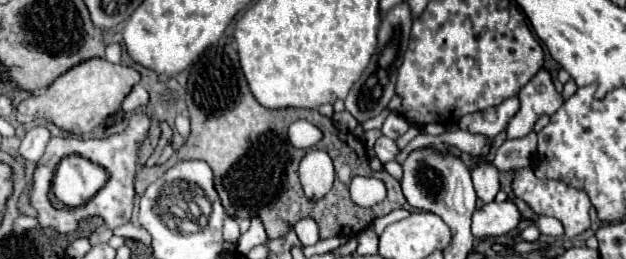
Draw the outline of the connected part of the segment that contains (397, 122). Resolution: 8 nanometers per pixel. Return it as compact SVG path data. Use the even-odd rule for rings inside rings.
M388 114L388 118L386 118L386 122L384 122L384 126L382 126L382 134L386 136L386 138L390 138L390 140L396 140L396 138L400 138L406 130L410 128L410 124L406 124L406 120L402 120L402 116L398 116L398 114Z

